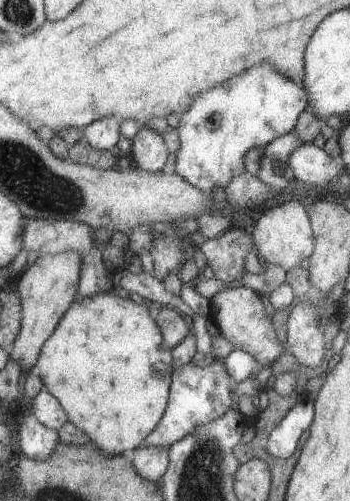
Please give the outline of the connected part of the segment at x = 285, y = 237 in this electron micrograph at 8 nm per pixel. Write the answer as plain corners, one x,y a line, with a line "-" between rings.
282,203
282,205
274,205
268,211
264,211
252,227
252,245
258,251
258,257
264,265
268,263
276,263
282,269
290,269
290,267
300,267
304,265
304,261
310,257
312,253
312,227
310,227
310,215
308,209
304,207
304,203

